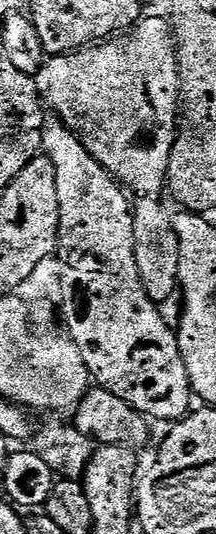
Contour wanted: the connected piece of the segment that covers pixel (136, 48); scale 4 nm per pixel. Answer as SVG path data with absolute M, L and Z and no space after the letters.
M144 17L138 26L122 36L89 46L86 50L77 50L74 54L52 57L51 67L47 70L47 90L45 86L50 109L82 138L99 165L104 166L132 195L143 197L133 202L135 259L145 292L156 304L164 304L174 294L176 297L179 281L179 241L171 227L168 211L163 211L162 204L155 199L165 190L169 156L177 133L177 115L181 110L179 55L175 49L172 23L163 18Z

